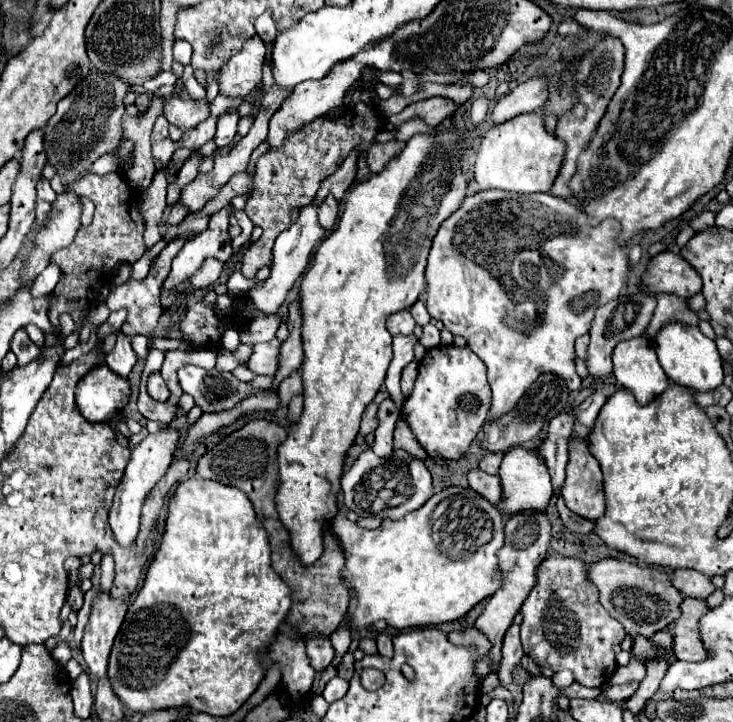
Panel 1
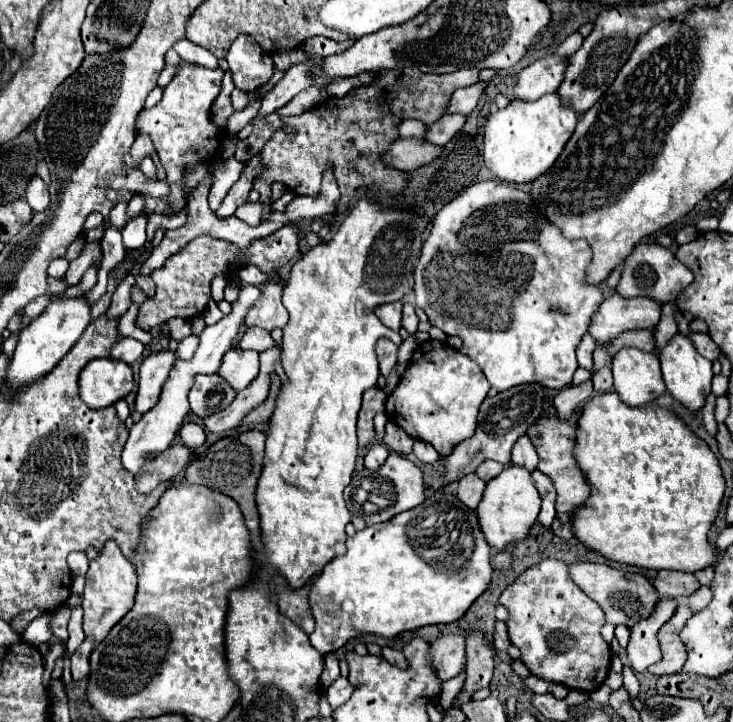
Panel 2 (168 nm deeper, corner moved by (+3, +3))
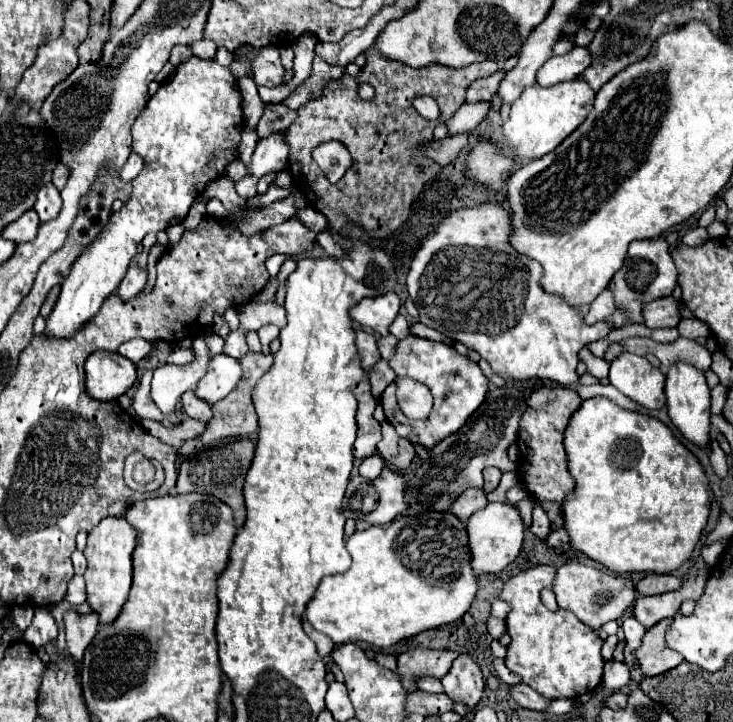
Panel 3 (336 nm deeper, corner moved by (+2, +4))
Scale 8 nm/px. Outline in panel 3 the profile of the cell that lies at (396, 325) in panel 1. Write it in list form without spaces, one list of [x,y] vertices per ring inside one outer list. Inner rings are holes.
[[[387,292],[387,294],[379,294],[375,298],[361,298],[351,310],[349,316],[361,324],[361,326],[369,326],[373,332],[387,336],[387,326],[395,320],[397,312],[399,312],[401,300],[395,292]]]

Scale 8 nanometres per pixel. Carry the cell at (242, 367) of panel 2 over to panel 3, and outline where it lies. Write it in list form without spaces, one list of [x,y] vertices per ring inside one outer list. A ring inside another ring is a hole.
[[[217,354],[209,362],[207,374],[197,382],[193,392],[199,400],[203,400],[207,404],[215,404],[217,400],[225,398],[227,392],[231,392],[237,386],[241,376],[243,376],[243,372],[235,358],[231,358],[227,354]]]

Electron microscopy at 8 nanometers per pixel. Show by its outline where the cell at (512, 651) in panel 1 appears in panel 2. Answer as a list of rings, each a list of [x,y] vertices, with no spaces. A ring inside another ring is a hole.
[[[496,621],[496,627],[494,627],[494,647],[496,651],[508,651],[510,647],[510,637],[508,637],[508,627],[504,621]]]

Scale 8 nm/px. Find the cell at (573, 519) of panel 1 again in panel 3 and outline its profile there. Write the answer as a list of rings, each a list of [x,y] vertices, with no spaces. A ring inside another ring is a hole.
[[[561,528],[561,530],[553,530],[553,532],[547,536],[545,542],[547,542],[549,546],[553,546],[553,548],[563,548],[563,546],[567,546],[567,544],[569,544],[567,530],[565,530],[565,528]]]

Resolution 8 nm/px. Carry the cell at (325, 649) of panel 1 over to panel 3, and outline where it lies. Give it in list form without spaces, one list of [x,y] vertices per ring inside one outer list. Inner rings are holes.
[[[451,512],[399,516],[389,528],[371,526],[347,540],[353,558],[345,574],[321,580],[305,616],[335,644],[367,642],[389,648],[403,638],[459,620],[477,592],[465,524]]]

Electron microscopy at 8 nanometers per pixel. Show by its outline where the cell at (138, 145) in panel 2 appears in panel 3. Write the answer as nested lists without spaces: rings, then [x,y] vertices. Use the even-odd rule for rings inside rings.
[[[131,154],[129,156],[129,160],[125,162],[125,166],[121,168],[121,174],[119,174],[119,178],[123,180],[123,182],[131,182],[139,172],[141,172],[141,168],[143,168],[143,162],[141,162],[141,158],[137,156],[137,154]]]

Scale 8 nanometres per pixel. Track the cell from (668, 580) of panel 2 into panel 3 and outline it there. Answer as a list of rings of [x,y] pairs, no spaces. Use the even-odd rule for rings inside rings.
[[[647,574],[643,580],[639,580],[635,586],[637,594],[641,596],[657,596],[657,594],[665,594],[671,590],[677,590],[681,584],[679,578],[675,576],[663,576],[663,574]]]

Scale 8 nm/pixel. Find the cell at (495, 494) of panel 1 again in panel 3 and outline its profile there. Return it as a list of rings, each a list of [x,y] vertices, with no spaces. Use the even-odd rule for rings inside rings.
[[[467,488],[453,504],[451,512],[455,516],[459,516],[459,520],[467,522],[469,516],[481,508],[487,506],[487,494],[483,490],[475,490],[475,488]]]

